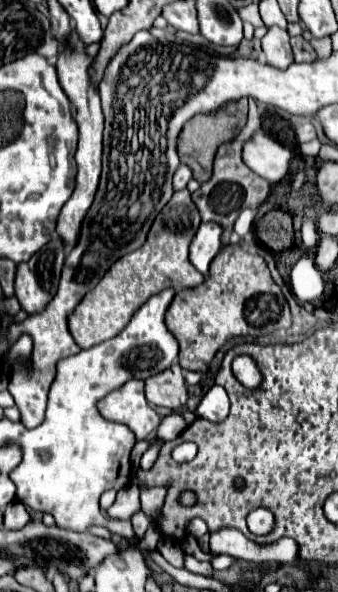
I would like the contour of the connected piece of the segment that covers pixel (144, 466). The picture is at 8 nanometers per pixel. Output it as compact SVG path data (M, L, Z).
M153 442L153 446L151 446L151 448L143 454L143 458L141 458L141 470L151 470L151 466L155 464L155 460L157 460L157 456L159 456L161 446L163 446L163 442Z

